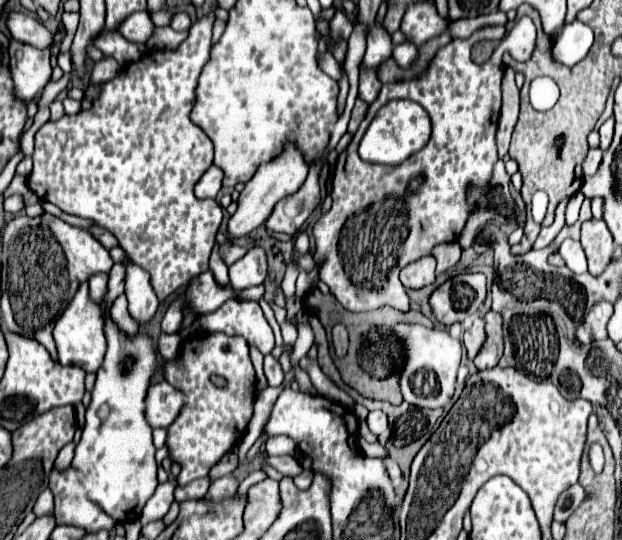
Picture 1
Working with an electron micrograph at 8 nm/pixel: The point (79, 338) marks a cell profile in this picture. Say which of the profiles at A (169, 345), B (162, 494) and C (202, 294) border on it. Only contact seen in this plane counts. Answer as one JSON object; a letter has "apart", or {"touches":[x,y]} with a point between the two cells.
{"A":"apart","B":"apart","C":"apart"}

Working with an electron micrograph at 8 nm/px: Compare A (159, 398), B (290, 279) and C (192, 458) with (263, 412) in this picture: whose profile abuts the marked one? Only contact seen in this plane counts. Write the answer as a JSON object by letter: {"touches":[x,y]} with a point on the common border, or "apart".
{"A":"apart","B":"apart","C":{"touches":[249,421]}}

